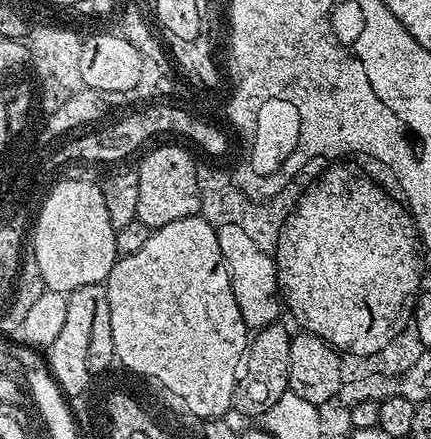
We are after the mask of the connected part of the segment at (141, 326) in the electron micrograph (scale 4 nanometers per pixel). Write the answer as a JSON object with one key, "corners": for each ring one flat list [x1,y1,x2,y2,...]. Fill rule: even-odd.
{"corners":[[194,216,183,220,171,220,171,224,156,227,150,233,147,244,143,244,143,248,139,248,139,252,131,252,118,257,117,263,113,265,108,278,103,283,111,308,112,332,116,334,118,340,116,351,120,351,121,359,125,359,125,363,128,363,129,366,137,367,137,370,156,374,162,382,169,383,173,390,184,395,184,398,189,401,189,406,192,406,198,414,212,411,215,420,224,419,226,417,225,413,233,406,233,393,238,393,239,390,239,371,242,369,243,359,246,357,247,347,251,341,251,331,239,312,239,304,235,304,235,292,231,288,229,272,222,266,221,249,217,239,217,226,214,223,209,223,205,216]]}

